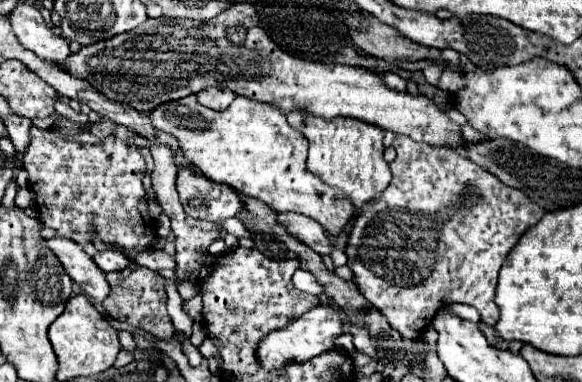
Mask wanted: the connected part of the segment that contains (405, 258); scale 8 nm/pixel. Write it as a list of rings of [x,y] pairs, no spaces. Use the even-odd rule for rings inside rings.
[[[396,136],[392,146],[396,148],[396,160],[390,164],[390,186],[374,202],[366,202],[360,208],[348,234],[346,256],[358,290],[408,340],[428,328],[440,308],[456,302],[474,306],[482,314],[482,320],[494,326],[498,320],[494,294],[502,262],[520,236],[544,216],[544,210],[520,190],[504,186],[452,148],[418,144],[408,136]]]

